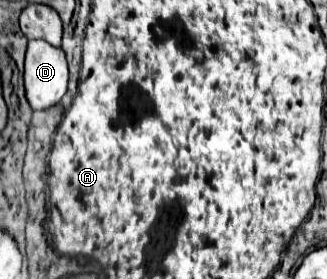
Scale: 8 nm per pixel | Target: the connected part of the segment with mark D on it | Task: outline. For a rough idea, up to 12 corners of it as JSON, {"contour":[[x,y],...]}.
{"contour":[[29,41],[25,91],[33,109],[57,105],[67,91],[61,49]]}

